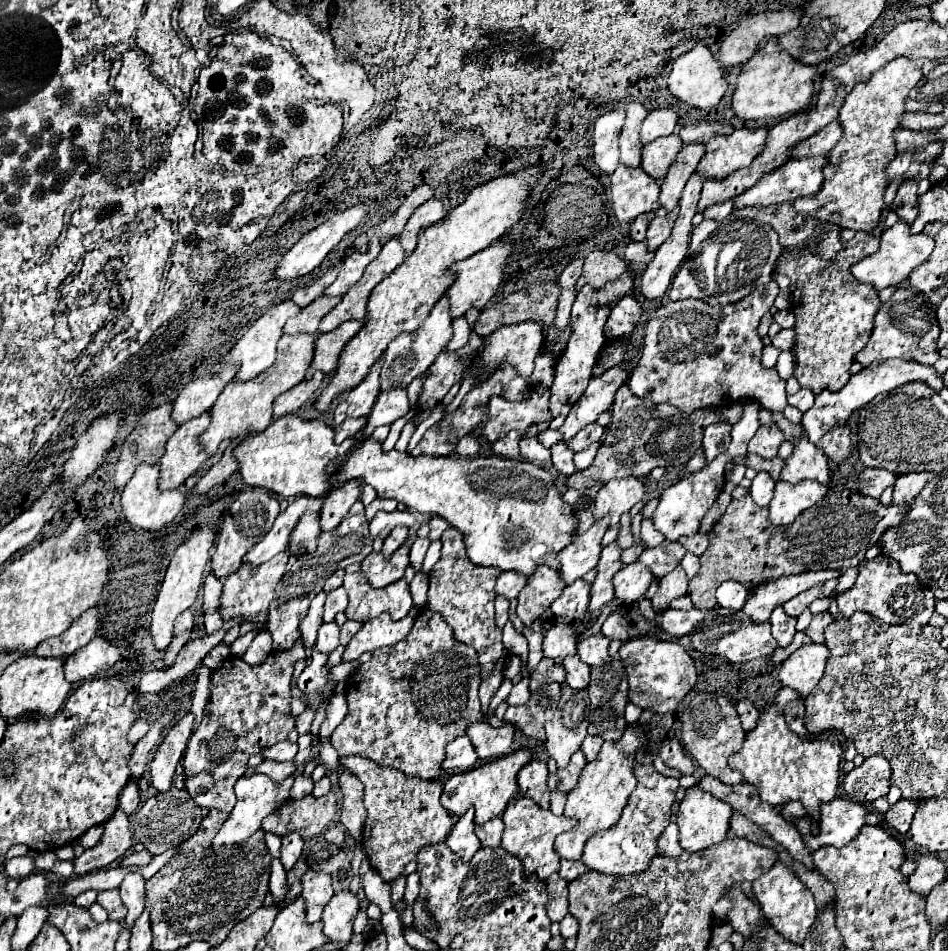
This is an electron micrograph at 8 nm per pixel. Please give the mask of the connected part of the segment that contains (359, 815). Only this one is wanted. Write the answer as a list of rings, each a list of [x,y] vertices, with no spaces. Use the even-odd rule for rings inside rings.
[[[342,772],[338,776],[338,782],[340,782],[340,790],[342,790],[340,822],[346,826],[348,834],[354,840],[360,840],[364,820],[366,820],[366,810],[364,810],[364,802],[362,802],[364,786],[352,772]]]

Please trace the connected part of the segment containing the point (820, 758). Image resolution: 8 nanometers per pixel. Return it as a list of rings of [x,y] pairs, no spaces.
[[[768,706],[758,720],[754,734],[748,734],[738,754],[728,758],[728,766],[738,770],[742,778],[758,788],[758,794],[770,806],[784,806],[790,800],[800,800],[806,808],[806,816],[812,820],[814,834],[818,834],[820,806],[836,798],[841,772],[842,745],[836,737],[823,740],[798,738],[782,714],[776,714],[774,706]]]

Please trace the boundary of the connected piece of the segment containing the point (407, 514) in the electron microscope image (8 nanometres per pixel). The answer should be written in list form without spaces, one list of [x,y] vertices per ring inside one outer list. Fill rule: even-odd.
[[[394,510],[394,512],[378,512],[374,520],[370,522],[370,536],[372,538],[386,538],[392,528],[396,526],[412,526],[414,524],[414,514],[410,510]]]

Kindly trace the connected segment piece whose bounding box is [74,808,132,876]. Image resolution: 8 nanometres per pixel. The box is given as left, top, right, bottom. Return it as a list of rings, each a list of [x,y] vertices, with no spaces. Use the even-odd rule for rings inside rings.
[[[118,808],[114,816],[104,824],[100,844],[96,844],[94,848],[86,848],[84,854],[74,860],[74,874],[84,876],[88,872],[100,870],[120,858],[128,848],[132,848],[128,816]]]

